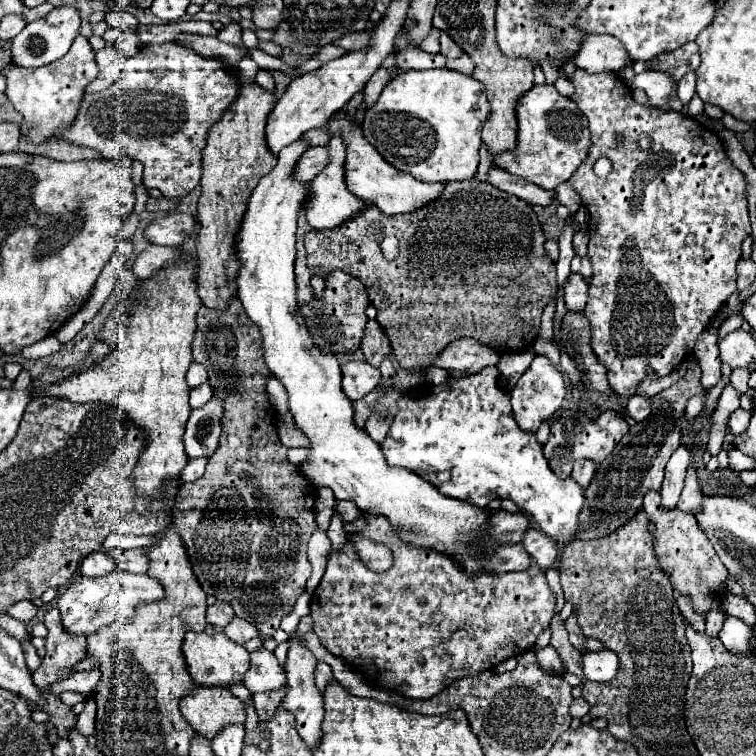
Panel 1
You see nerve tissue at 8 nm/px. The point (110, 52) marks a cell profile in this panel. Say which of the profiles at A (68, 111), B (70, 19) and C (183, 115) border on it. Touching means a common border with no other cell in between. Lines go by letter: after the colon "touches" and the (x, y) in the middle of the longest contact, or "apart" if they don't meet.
A: touches (97, 71)
B: apart
C: touches (100, 91)

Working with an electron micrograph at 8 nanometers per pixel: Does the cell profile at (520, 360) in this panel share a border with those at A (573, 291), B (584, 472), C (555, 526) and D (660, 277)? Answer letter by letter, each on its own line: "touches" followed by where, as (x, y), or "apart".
A: apart
B: apart
C: touches (501, 378)
D: apart

